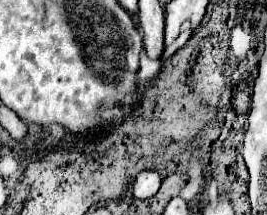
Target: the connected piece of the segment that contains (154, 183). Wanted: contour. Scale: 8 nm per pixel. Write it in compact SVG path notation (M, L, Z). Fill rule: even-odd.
M142 171L134 183L132 183L132 193L136 199L150 199L152 195L158 193L162 177L156 171Z

